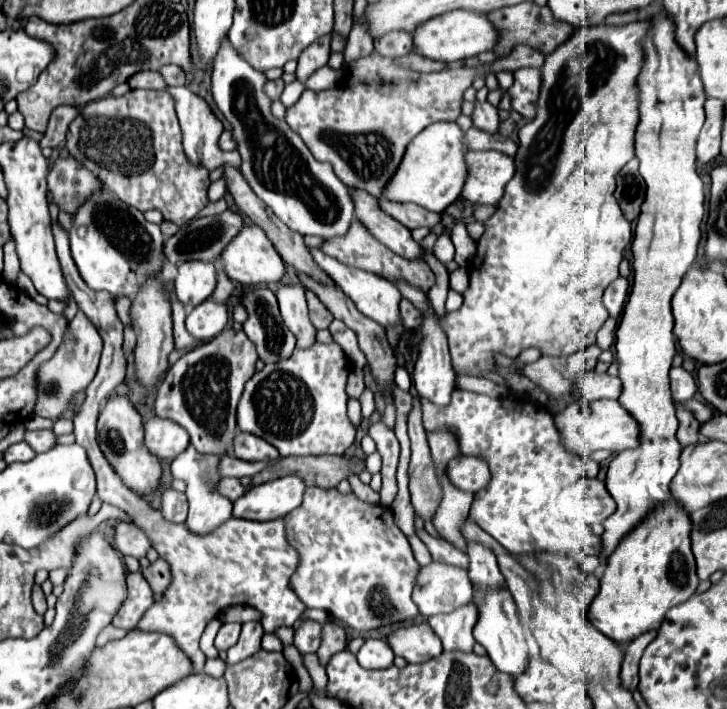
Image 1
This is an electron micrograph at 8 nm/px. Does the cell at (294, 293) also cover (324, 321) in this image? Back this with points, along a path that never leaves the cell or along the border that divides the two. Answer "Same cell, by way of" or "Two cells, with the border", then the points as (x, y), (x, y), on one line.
Two cells, with the border (307, 289), (305, 297), (307, 300), (310, 322), (317, 329)

